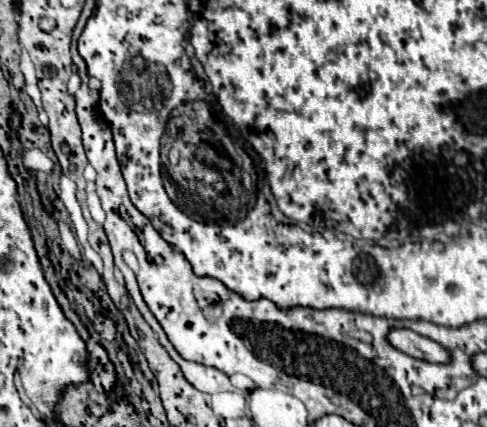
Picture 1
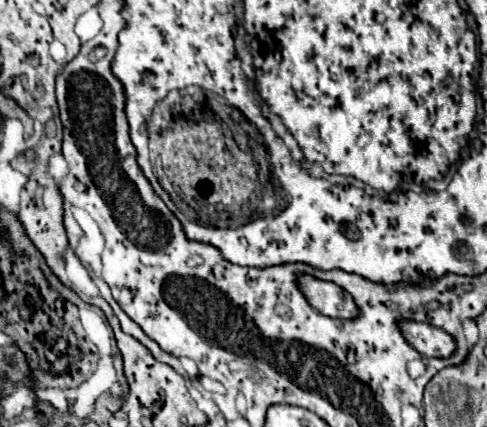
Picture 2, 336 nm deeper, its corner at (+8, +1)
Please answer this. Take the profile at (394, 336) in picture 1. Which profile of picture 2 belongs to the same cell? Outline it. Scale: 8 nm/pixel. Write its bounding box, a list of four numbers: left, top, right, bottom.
[300,277,360,319]

